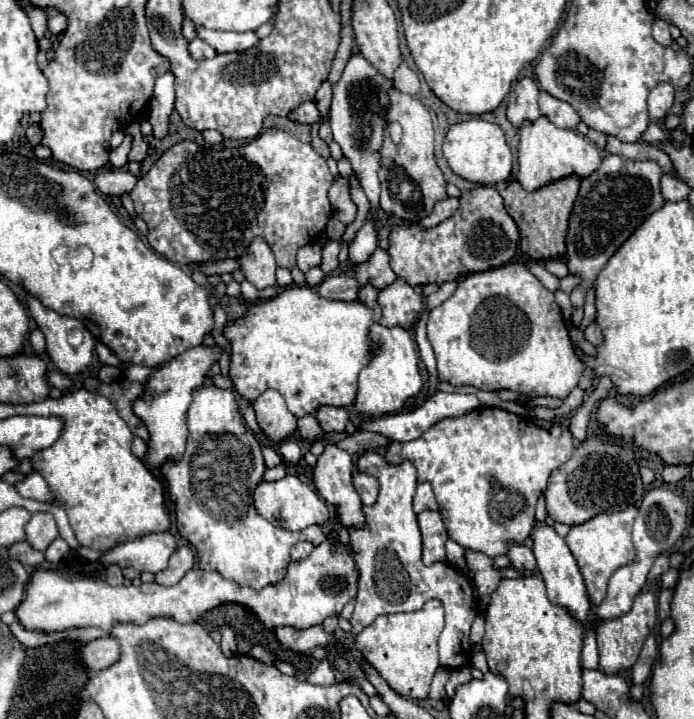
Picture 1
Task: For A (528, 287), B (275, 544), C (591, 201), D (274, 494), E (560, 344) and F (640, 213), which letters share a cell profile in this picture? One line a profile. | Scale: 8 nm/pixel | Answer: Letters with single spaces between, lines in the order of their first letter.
A E
B
C F
D

